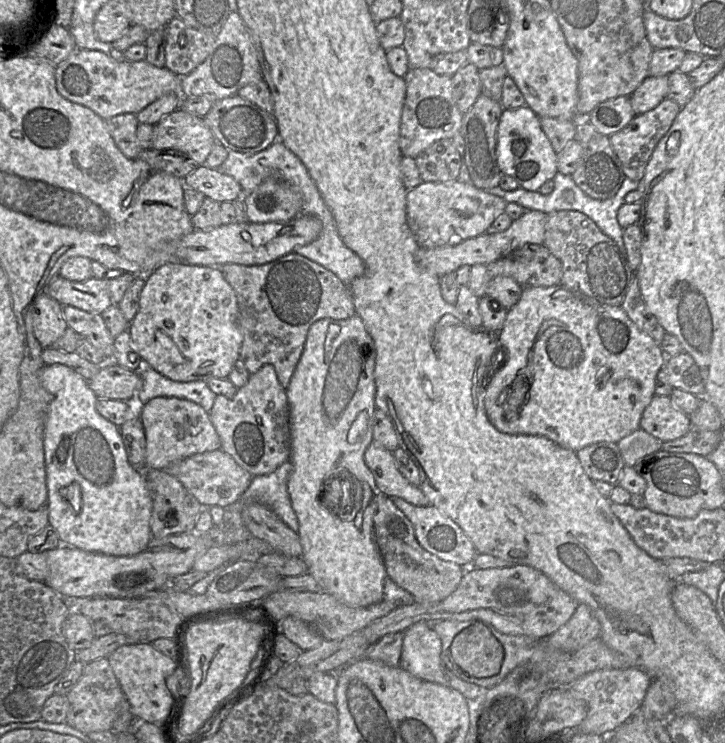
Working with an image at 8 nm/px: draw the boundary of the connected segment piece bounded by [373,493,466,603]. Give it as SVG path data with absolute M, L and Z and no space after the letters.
M377 493L373 500L374 538L385 564L387 576L409 592L415 602L437 603L447 598L458 587L466 568L441 560L422 548L415 537L412 523L395 506L391 498Z

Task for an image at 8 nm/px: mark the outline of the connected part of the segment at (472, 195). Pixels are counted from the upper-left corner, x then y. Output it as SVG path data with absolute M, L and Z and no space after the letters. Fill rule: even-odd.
M459 180L445 183L423 182L406 195L406 217L408 226L420 248L434 249L451 246L474 238L491 230L494 219L504 212L507 202L496 195L476 188L472 183Z

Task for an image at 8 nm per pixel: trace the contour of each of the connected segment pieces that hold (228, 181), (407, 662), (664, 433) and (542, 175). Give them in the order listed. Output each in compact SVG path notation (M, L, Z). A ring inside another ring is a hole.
M206 165L198 166L183 179L183 183L185 188L192 188L219 203L235 202L244 196L240 184L233 177Z
M426 621L416 622L404 631L400 667L424 681L455 689L469 702L482 705L484 702L484 693L487 689L463 681L448 670L441 658L441 647L441 639L430 625Z
M654 395L640 420L640 428L662 442L684 436L690 427L689 416L674 406L670 396Z
M527 105L503 109L496 133L496 157L502 174L511 176L528 191L538 191L558 172L557 153L542 130L540 118Z

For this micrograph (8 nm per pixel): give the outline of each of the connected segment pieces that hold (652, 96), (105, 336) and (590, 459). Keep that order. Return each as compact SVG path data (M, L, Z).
M649 75L631 95L635 115L657 107L668 95L668 76Z
M67 305L63 306L63 313L69 328L81 337L87 338L98 351L101 351L107 362L114 362L115 337L107 328L102 314Z
M594 443L578 450L576 456L592 481L618 485L625 463L616 443Z

